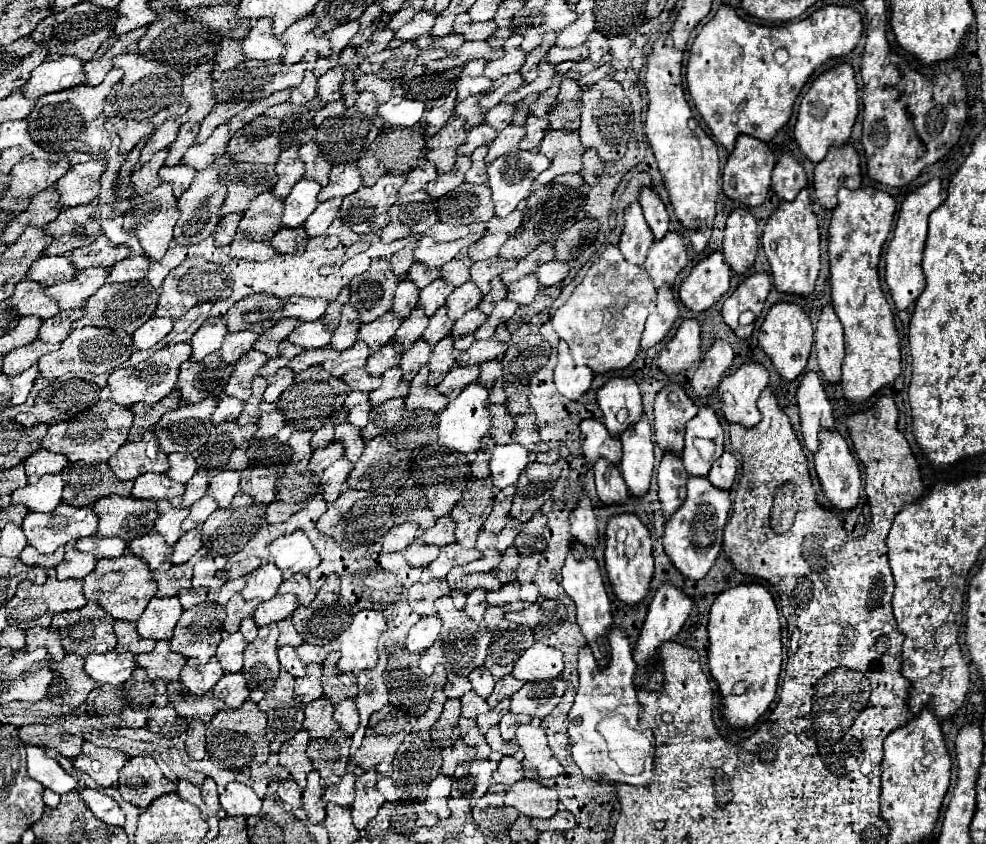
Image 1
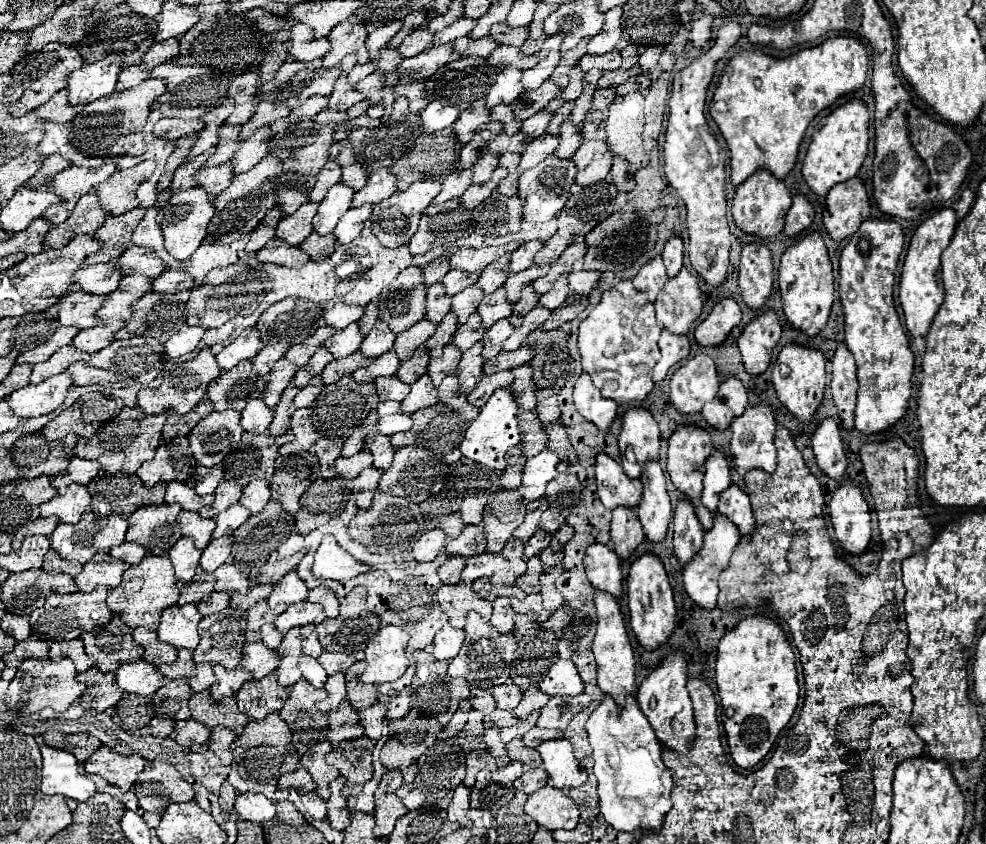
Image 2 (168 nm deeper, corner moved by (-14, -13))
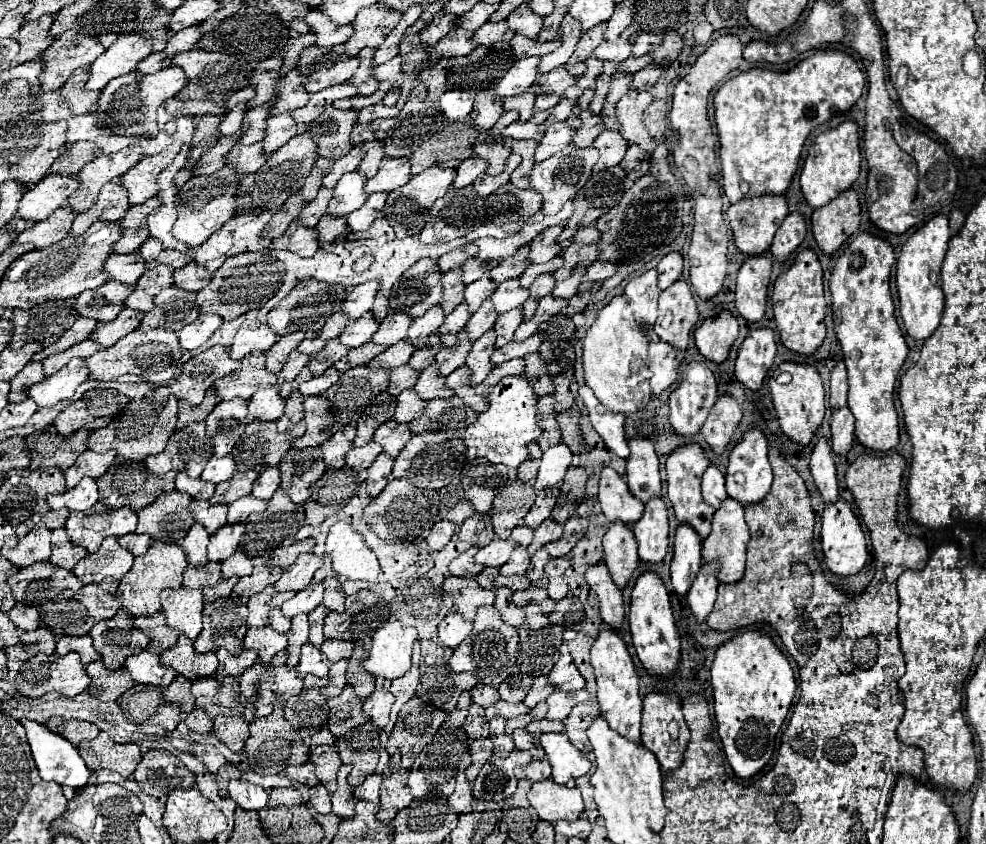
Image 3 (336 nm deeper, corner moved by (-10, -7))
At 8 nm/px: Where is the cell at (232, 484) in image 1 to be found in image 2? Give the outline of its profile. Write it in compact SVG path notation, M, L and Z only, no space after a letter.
M253 480L253 482L249 482L245 486L245 492L243 492L239 504L243 504L253 514L257 514L257 512L261 512L267 506L269 498L271 498L269 480Z

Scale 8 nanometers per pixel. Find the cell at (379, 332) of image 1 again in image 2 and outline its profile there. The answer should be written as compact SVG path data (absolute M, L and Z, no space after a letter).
M421 320L419 324L415 324L411 330L399 334L397 342L395 342L395 352L401 360L407 360L413 356L413 352L427 340L431 338L431 334L437 330L437 324L429 322L429 320Z

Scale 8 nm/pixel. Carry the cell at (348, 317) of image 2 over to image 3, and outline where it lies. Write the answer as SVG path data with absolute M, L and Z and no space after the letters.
M367 282L367 284L361 284L361 286L355 286L353 292L347 294L347 298L343 300L341 304L341 312L347 314L349 320L357 320L361 318L363 312L369 312L371 310L371 304L373 304L373 298L375 294L380 290L377 282Z

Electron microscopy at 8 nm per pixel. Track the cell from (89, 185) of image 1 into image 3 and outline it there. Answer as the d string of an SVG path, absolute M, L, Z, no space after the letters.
M177 140L163 152L139 160L131 170L127 170L127 174L123 174L123 178L117 178L125 186L131 206L141 204L147 198L157 194L157 174L173 162L179 148L181 148L181 142Z

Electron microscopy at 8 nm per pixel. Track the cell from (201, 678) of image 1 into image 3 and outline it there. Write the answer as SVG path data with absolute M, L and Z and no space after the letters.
M219 648L219 650L215 650L215 654L217 654L217 658L219 658L219 668L217 668L217 672L215 672L217 678L225 678L225 676L237 678L237 676L241 676L249 666L253 666L255 660L257 660L257 652L255 652L255 650L245 650L245 652L241 652L239 656L231 656L225 648Z

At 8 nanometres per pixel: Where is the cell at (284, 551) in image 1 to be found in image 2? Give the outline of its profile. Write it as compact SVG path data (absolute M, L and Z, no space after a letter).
M333 536L323 538L317 554L313 574L323 580L351 580L363 572L367 572L367 564L355 560L347 554Z

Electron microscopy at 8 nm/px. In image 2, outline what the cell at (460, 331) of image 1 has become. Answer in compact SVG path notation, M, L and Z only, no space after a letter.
M499 320L497 324L493 324L485 336L483 336L483 358L491 360L495 358L501 350L503 350L503 342L511 336L513 332L513 324L509 320Z

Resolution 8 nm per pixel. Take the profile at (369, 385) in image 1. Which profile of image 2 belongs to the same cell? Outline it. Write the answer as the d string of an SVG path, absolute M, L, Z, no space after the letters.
M389 376L389 378L377 378L375 380L377 386L377 394L381 400L405 400L405 396L409 394L409 386L405 382L401 382L397 376Z

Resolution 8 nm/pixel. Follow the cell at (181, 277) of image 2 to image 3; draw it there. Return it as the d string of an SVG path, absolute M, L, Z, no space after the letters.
M187 264L179 270L175 270L175 274L173 274L173 286L191 290L191 292L205 288L209 284L209 280L211 280L211 274L199 264Z

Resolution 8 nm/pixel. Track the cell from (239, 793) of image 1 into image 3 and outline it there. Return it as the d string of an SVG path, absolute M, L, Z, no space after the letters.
M231 780L229 782L229 796L243 810L255 810L255 812L265 808L267 800L269 800L269 794L261 786L245 782L245 780Z

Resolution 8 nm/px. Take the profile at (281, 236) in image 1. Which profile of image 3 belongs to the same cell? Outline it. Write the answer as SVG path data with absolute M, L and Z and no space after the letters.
M323 216L319 224L315 226L319 234L319 248L331 252L339 240L343 240L349 234L347 220L345 218L333 218L333 216Z

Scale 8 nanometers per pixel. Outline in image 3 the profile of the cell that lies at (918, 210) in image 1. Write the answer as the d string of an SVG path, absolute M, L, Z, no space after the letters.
M935 214L923 228L915 230L909 240L903 244L895 276L897 276L897 292L899 292L899 312L903 318L903 326L913 340L927 340L941 322L945 296L939 286L941 280L941 264L947 252L947 242L951 238L949 218L945 214Z

